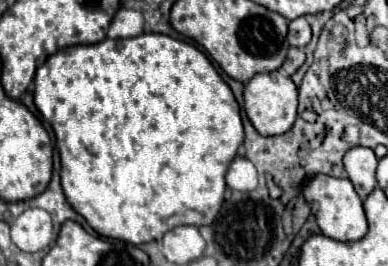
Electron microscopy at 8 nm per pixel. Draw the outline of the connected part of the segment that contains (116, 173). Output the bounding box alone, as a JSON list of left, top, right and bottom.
[35,33,243,245]

